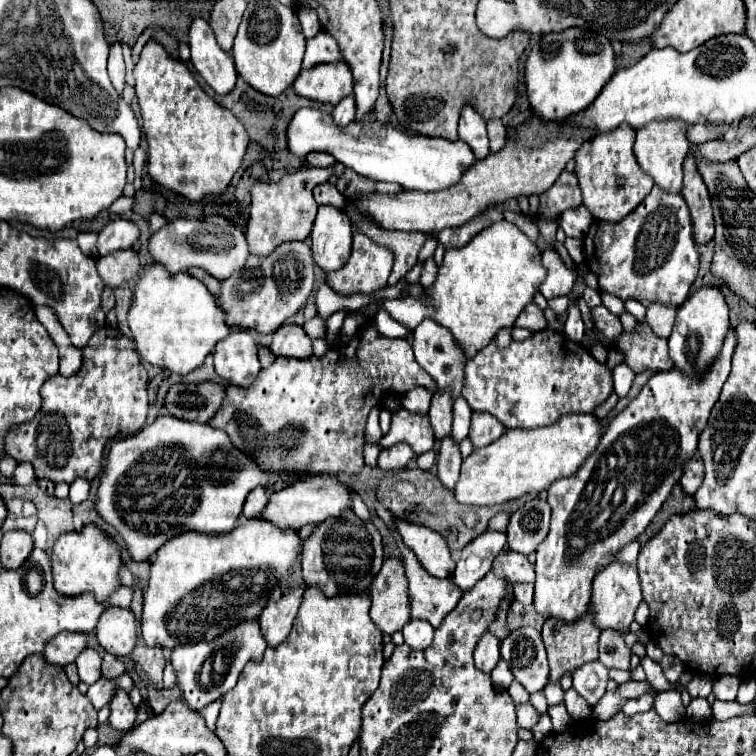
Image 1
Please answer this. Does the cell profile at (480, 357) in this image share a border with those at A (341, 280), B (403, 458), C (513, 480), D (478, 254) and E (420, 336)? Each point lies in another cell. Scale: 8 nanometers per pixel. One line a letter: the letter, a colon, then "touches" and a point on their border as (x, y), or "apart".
A: apart
B: apart
C: touches (551, 424)
D: touches (479, 350)
E: touches (464, 378)

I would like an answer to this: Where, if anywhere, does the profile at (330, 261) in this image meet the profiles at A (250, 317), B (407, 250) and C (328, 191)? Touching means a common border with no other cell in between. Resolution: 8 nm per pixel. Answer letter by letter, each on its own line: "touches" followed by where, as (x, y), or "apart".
A: touches (312, 252)
B: touches (350, 220)
C: touches (330, 204)

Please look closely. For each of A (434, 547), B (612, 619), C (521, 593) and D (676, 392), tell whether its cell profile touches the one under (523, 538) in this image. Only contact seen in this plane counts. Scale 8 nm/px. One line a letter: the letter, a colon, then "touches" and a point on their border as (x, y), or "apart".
A: apart
B: apart
C: apart
D: touches (549, 521)

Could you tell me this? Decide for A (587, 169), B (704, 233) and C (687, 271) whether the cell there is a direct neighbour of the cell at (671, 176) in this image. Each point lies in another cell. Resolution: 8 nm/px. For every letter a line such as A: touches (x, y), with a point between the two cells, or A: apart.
A: touches (638, 163)
B: touches (682, 172)
C: touches (665, 190)

